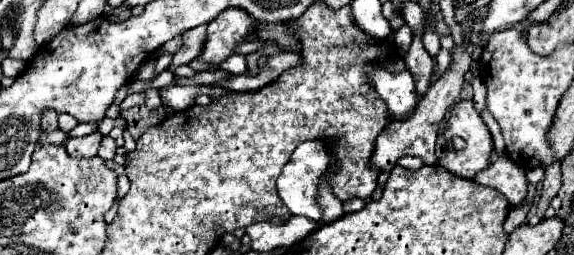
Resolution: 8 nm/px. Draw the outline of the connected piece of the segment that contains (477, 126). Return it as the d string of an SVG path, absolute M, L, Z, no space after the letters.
M458 100L452 110L450 110L450 118L448 118L448 124L446 124L446 130L444 130L444 136L448 140L452 140L454 136L460 136L466 140L466 148L464 150L448 150L444 158L438 160L440 166L444 166L448 172L456 174L456 176L462 176L462 178L474 178L476 172L484 170L488 166L488 160L490 160L490 154L494 152L492 148L492 136L482 120L482 116L478 114L478 110L474 108L474 102L472 100Z

